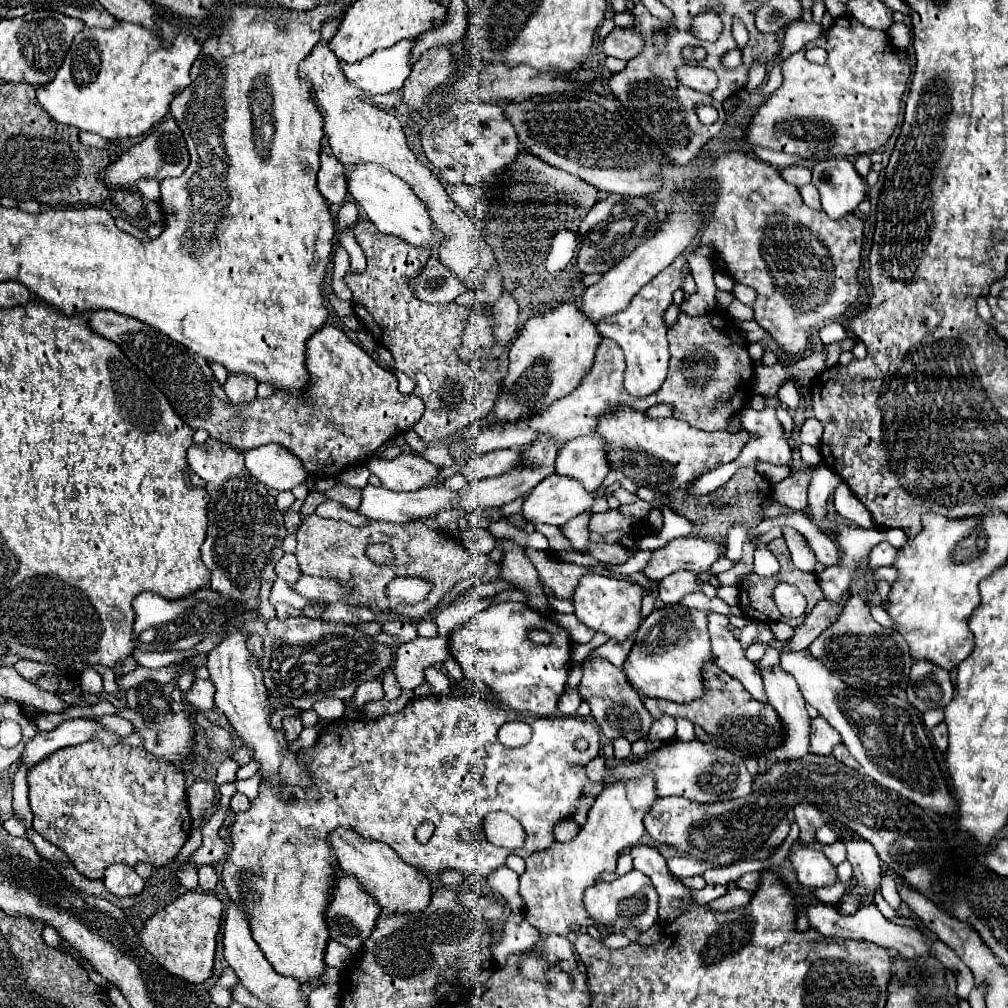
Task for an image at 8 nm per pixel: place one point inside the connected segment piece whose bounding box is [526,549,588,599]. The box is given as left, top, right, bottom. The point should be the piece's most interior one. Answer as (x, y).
(562, 578)

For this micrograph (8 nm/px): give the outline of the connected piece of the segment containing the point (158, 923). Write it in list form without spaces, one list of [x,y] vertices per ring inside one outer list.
[[[188,891],[148,919],[148,923],[142,929],[140,941],[152,955],[156,955],[156,959],[172,975],[188,983],[204,983],[214,967],[216,933],[220,931],[220,917],[222,901],[216,895]]]

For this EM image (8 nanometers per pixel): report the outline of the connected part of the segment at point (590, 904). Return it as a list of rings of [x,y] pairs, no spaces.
[[[636,869],[616,877],[610,883],[598,881],[596,885],[588,887],[584,893],[584,907],[590,913],[590,917],[618,933],[622,933],[626,927],[638,927],[642,931],[648,931],[658,921],[658,893],[652,881]]]

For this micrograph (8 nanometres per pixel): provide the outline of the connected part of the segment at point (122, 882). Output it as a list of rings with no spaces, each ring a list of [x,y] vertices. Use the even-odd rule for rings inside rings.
[[[110,865],[104,873],[104,885],[106,889],[116,895],[116,897],[130,897],[130,895],[140,895],[144,889],[144,879],[130,869],[128,865]]]

